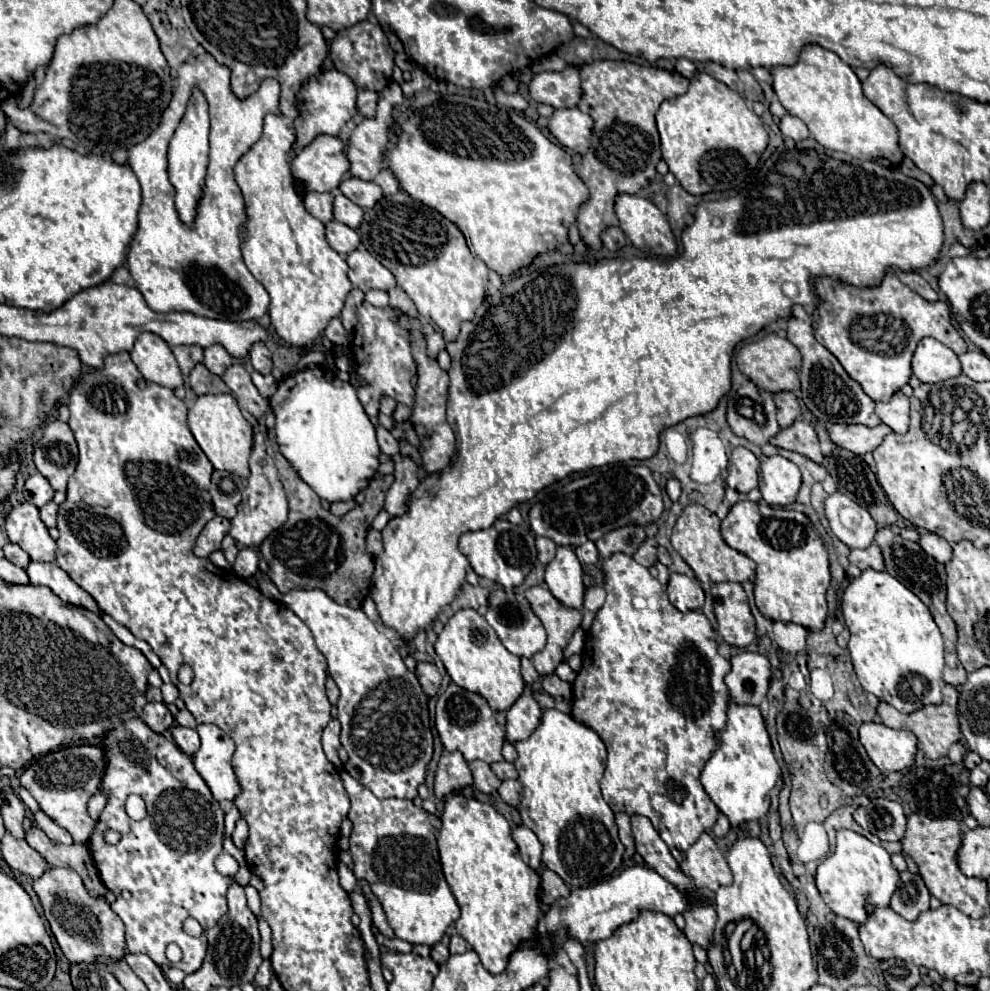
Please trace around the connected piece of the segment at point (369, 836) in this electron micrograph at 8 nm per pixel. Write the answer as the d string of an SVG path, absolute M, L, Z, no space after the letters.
M341 776L341 780L351 798L351 856L357 880L365 878L371 884L397 938L409 944L435 946L459 918L459 906L441 870L435 828L429 824L429 814L411 800L379 800L351 776Z

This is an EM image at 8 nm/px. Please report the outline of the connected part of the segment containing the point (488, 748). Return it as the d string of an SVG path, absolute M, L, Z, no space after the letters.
M449 684L445 692L437 700L437 714L435 714L435 728L439 732L441 744L449 750L455 752L459 750L467 762L471 760L483 760L487 764L503 760L501 756L501 746L505 732L497 724L493 710L489 708L487 700L481 694L473 694L465 688L459 688L457 684Z

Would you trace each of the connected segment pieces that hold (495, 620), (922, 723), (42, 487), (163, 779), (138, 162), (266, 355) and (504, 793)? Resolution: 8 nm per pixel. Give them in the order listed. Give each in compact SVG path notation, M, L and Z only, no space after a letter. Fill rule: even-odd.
M493 590L489 594L489 608L485 620L497 632L501 644L515 656L531 658L545 646L545 628L523 594L507 594L505 590Z
M947 684L943 688L943 704L939 704L939 706L925 706L925 708L905 716L905 714L897 712L891 704L881 702L879 708L877 708L877 714L879 714L879 718L881 718L881 722L885 726L913 732L917 736L917 740L919 740L919 750L923 750L927 758L937 760L937 758L947 756L951 744L955 744L955 742L959 742L963 738L961 728L959 728L959 716L957 716L957 698L959 698L959 692L953 686Z
M31 474L27 480L25 480L25 486L23 486L23 498L35 506L43 506L47 504L51 498L53 498L55 490L51 488L51 484L39 474Z
M133 718L123 722L117 728L111 728L103 734L101 744L105 754L105 772L99 784L99 792L103 792L109 800L95 824L95 830L89 838L89 850L97 864L103 884L117 896L111 904L111 910L123 920L127 928L127 950L131 954L147 954L159 966L171 966L165 956L165 946L175 942L183 950L183 958L177 964L185 974L191 974L201 968L205 952L207 952L207 936L201 934L191 938L183 930L183 922L191 916L201 928L211 928L217 920L227 912L227 888L231 878L221 876L213 862L223 850L223 810L219 802L209 792L205 780L201 780L199 772L193 766L193 758L177 748L175 742L167 740L163 734L153 732L143 720ZM129 794L139 794L147 804L147 816L139 822L131 820L125 812L123 798ZM107 828L121 832L121 842L111 846L103 842L103 832Z
M209 52L191 62L183 62L177 70L173 100L163 112L161 124L145 142L129 148L127 154L127 164L135 172L143 192L139 230L129 246L127 268L145 302L155 312L191 312L217 320L255 320L269 308L267 290L253 278L241 256L239 228L245 222L245 208L233 176L233 166L261 136L265 114L279 114L281 86L277 80L265 78L257 92L247 98L237 98L229 78L231 70L219 64ZM193 90L199 90L209 102L211 134L203 196L197 202L195 224L185 226L173 202L175 188L167 174L167 146L185 114Z
M257 342L251 346L249 350L249 358L251 358L251 364L257 372L261 374L271 374L271 368L273 368L273 362L271 362L271 352L267 350L267 346L263 342Z
M503 780L499 786L499 796L509 806L519 806L521 802L521 784L517 780Z

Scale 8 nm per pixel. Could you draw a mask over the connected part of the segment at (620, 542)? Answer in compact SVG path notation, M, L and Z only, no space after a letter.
M625 526L625 528L617 528L617 530L607 532L595 544L597 544L601 558L609 558L615 552L623 552L623 554L633 556L639 550L639 546L643 544L643 540L645 540L643 526Z

